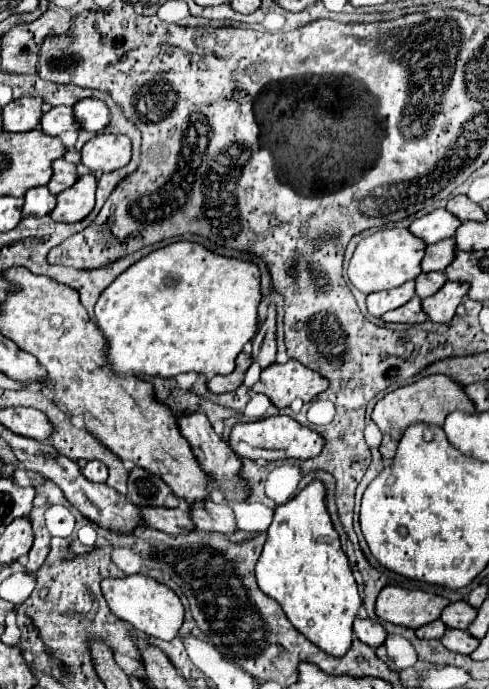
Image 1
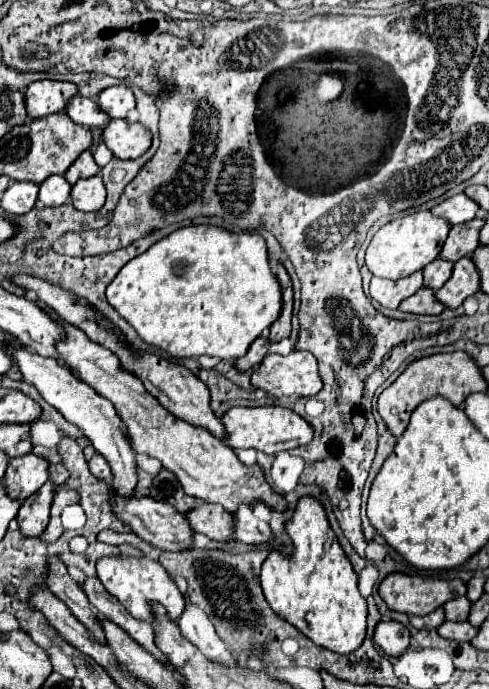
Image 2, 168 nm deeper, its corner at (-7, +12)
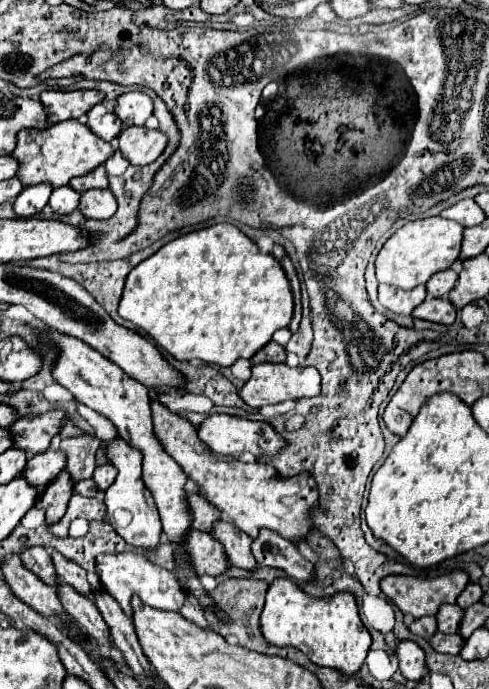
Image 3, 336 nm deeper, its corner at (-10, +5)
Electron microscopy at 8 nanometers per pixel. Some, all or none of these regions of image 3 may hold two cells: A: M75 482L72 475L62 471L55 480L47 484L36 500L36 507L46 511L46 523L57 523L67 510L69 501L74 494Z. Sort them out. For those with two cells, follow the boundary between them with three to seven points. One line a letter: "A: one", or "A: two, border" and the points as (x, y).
A: one

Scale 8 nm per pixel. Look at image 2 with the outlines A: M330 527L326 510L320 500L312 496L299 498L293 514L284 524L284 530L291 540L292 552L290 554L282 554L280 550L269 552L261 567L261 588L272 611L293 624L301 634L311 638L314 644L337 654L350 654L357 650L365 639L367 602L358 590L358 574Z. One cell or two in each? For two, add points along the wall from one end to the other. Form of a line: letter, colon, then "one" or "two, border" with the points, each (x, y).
A: one

